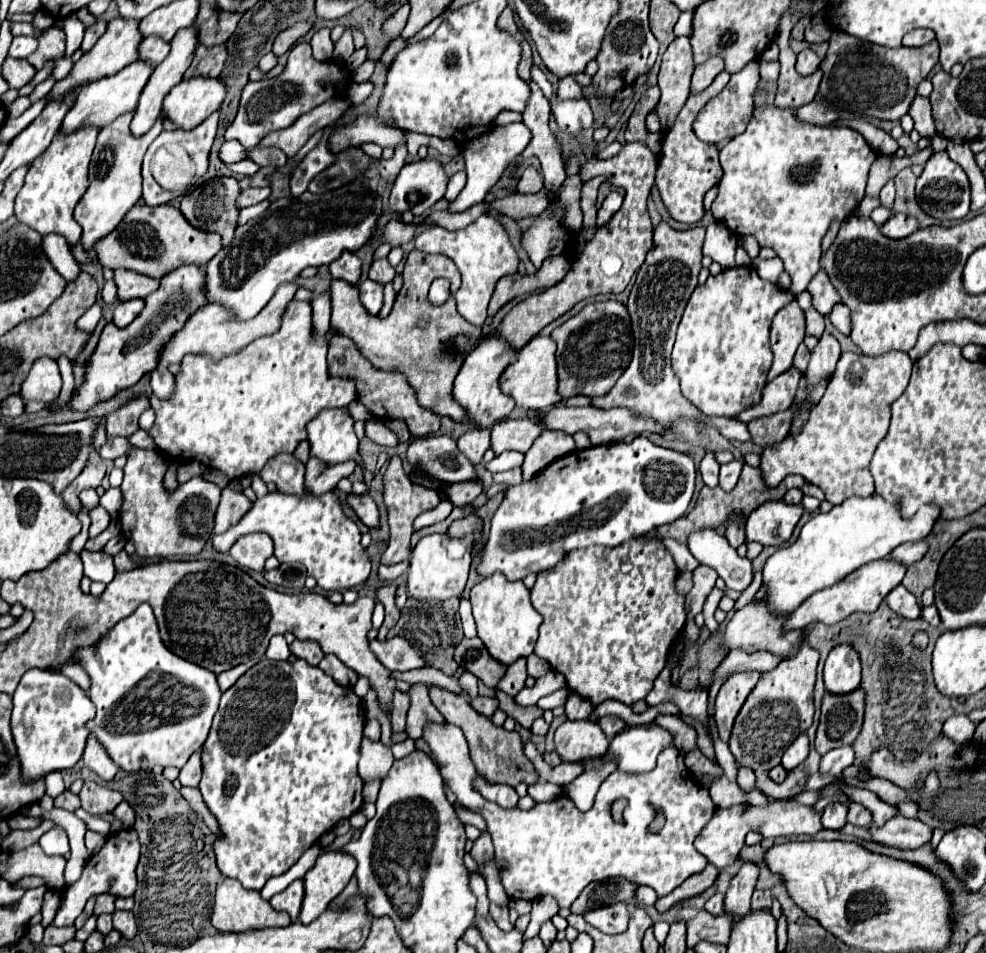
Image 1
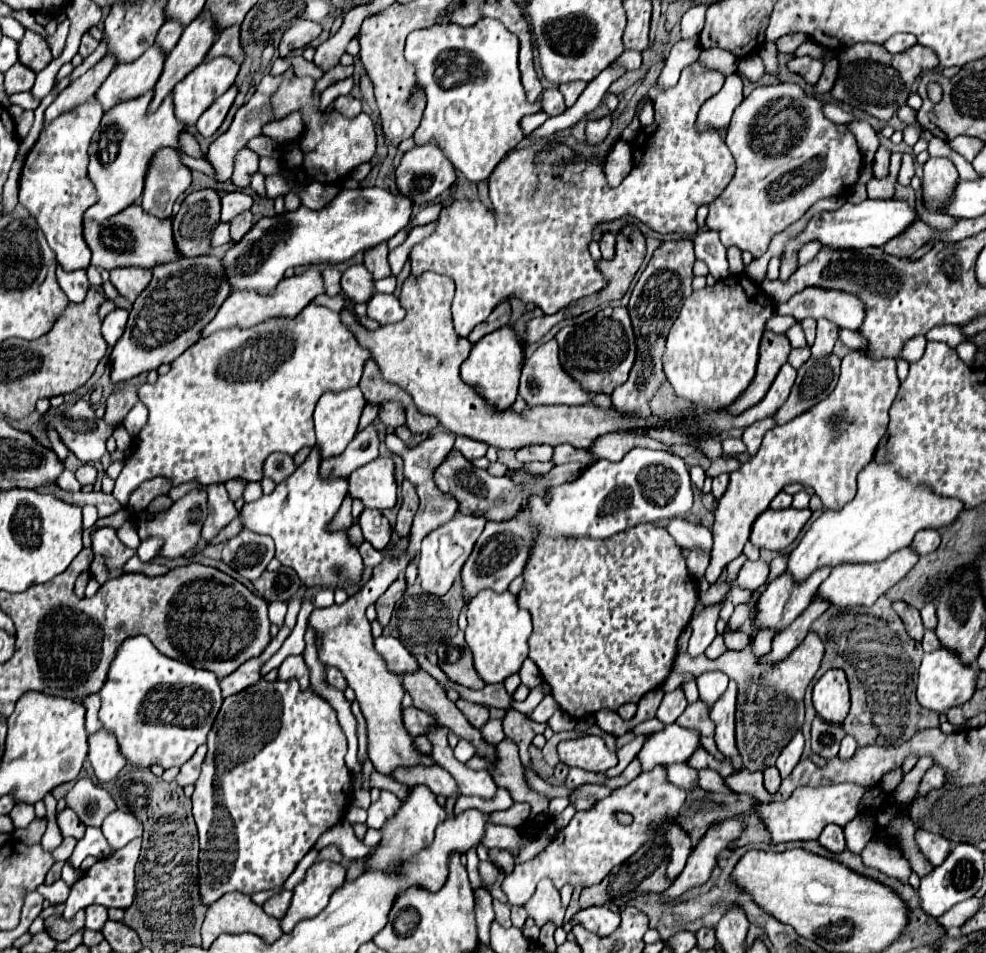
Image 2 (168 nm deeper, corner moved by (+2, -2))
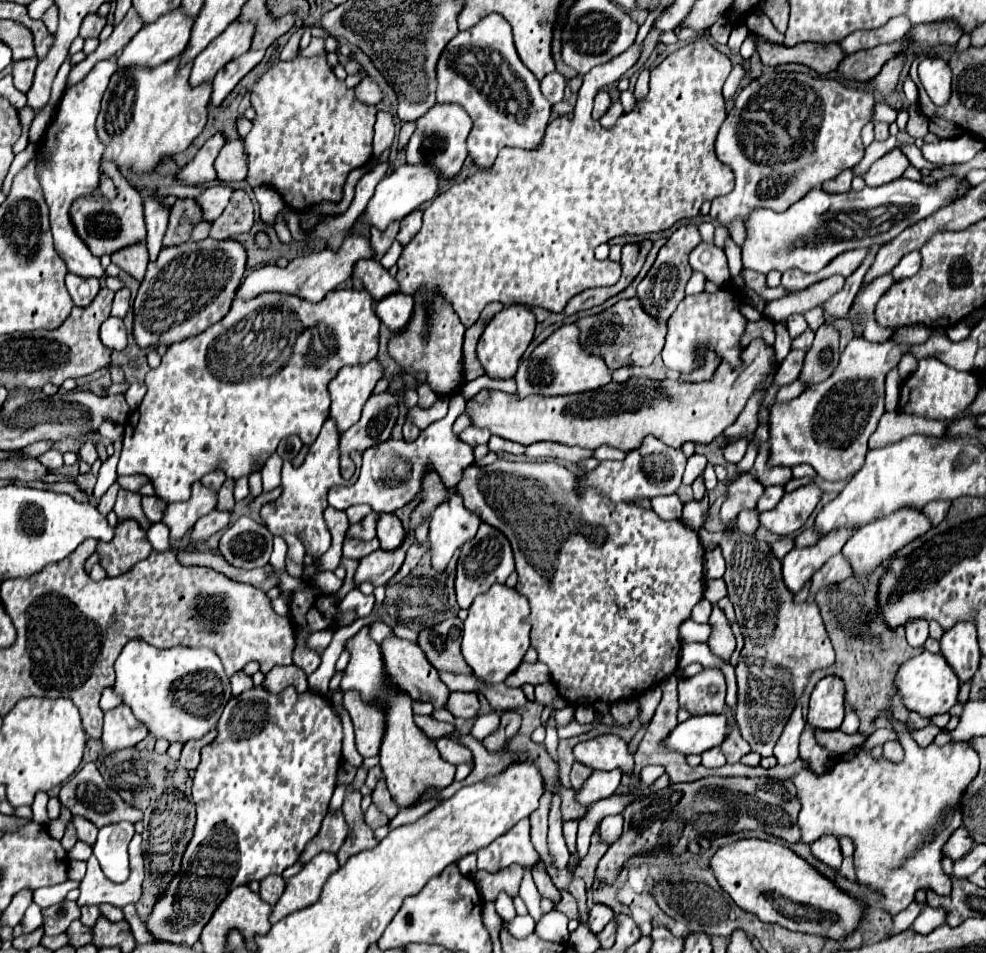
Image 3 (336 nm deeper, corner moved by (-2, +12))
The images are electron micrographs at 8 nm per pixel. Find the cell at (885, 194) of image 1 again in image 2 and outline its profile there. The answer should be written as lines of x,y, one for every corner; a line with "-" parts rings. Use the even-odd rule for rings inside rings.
880,147
874,157
874,177
876,179
888,177
888,163
890,163
890,151
886,147

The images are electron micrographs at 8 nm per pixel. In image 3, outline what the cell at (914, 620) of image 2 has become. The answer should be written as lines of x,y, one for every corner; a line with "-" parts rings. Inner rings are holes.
910,621
906,625
906,639
910,647
922,647
928,639
928,623
926,621

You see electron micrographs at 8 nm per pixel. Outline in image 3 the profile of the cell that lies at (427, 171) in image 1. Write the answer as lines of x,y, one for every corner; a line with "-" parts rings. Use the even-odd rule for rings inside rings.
436,103
430,109
430,113
422,115
416,121
416,125
418,127
416,127
416,131
414,131
414,135
408,143
408,149
406,149
408,163
430,163
440,173
444,173
446,177
454,177
462,169
464,159
468,155
466,137
470,135
470,129
472,129
470,115
460,105
454,105
454,103
440,105
440,103

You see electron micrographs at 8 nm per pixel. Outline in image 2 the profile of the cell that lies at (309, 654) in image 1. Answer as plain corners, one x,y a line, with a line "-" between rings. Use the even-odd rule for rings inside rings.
290,655
284,659
284,663
278,669
278,679
292,679
296,677
302,685
302,689
306,689
310,685
310,673
306,671
306,663
302,659
302,655

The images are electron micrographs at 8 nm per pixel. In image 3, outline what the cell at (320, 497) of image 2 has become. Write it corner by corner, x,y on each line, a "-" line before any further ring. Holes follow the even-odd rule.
328,419
318,435
318,439
310,445
306,461
300,467
293,467
290,461
283,462
281,486
284,487
284,491
282,491
282,497
264,505
260,511
260,517
272,535
286,535
286,533
296,535
304,543
306,551
314,557
324,555
330,547
330,531
328,531
324,517
322,517
324,509
328,507
328,501
326,501
328,489
334,485
350,486
354,484
358,479
362,465
361,454
358,452
350,453
355,465
355,472
349,480
342,479
338,443
340,443
340,433
336,429
336,423
334,423
334,419

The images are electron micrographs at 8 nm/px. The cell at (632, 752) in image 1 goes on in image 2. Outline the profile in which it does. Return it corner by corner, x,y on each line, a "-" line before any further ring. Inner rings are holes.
674,723
658,733
648,735
636,757
640,759
642,771
650,771
658,763
672,765
688,761
698,745
700,741
696,731
688,731

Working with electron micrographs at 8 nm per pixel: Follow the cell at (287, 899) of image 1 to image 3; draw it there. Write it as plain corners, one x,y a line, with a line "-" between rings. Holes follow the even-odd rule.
270,875
266,879
260,881
260,897
262,901
274,905
278,901
278,897
282,895
282,889
284,889
284,879
280,875

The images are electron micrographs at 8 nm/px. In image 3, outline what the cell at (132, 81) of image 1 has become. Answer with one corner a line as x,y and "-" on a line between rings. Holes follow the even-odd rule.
182,7
162,15
154,23
144,25
144,29
132,37
132,41
124,47
122,55
118,57
118,67
130,67
130,65
144,65
144,67
154,67
162,65
164,61
170,61
172,57
180,55
182,49
186,49
186,41
190,41
190,29
194,27
194,19
188,17

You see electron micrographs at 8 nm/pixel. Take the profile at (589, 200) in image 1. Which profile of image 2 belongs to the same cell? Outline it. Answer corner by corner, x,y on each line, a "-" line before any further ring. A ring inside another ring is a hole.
620,139
606,159
604,173
610,186
617,187
630,171
632,171
632,145

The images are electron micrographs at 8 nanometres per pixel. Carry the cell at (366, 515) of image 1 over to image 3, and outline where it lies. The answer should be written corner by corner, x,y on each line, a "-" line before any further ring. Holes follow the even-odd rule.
384,513
380,515
380,521
378,521
378,541
380,541
380,547
386,549
386,551
394,551
398,549
398,545
402,545
402,541
406,539
406,531
400,523
400,519
392,513

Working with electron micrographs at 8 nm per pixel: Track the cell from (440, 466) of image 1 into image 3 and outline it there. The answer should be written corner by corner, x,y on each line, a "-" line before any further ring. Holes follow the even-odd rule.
494,461
486,467
478,467
478,465
466,467
456,491
464,497
466,509
474,511
482,523
500,529
500,533
504,533
506,539
510,541
516,561
516,573
518,573
516,591
528,599
532,611
530,643
538,651
538,659
550,667
552,673
550,677
558,685
556,689
560,697
574,705
584,705
584,703
592,705
596,701
614,703
618,699
634,699
642,695
646,689
658,685
668,675
672,675
678,667
678,657
680,657
678,627
686,619
690,619
692,607
704,597
704,547
700,545
698,533
686,527
682,521
664,521
652,509
644,509
640,505
610,505
610,501
606,501
606,497
598,495
594,489
578,495
576,487
578,487
578,477
556,461
546,461
546,463

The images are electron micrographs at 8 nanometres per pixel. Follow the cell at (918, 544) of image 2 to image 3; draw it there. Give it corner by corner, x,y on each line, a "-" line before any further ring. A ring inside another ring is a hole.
932,501
932,503
926,505
926,509
922,509
922,511
930,517
932,525
938,525
938,523
946,517
948,509
950,509
950,501

